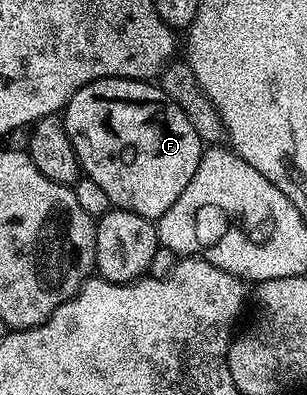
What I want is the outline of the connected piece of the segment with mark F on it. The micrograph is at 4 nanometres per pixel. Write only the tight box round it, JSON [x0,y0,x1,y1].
[62,79,202,220]

